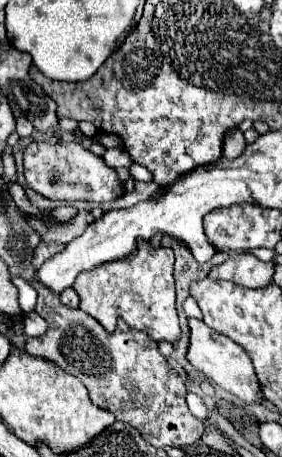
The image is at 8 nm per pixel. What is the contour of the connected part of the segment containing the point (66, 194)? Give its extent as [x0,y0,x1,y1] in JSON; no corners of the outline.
[24,143,124,203]

